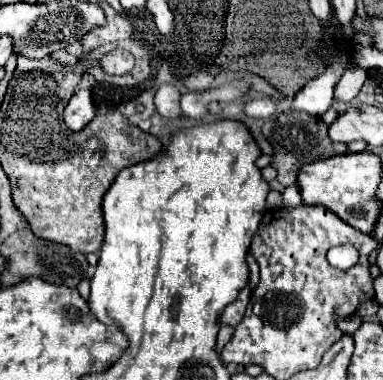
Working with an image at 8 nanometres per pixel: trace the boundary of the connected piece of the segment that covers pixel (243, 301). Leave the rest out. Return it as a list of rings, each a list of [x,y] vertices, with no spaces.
[[[247,285],[247,287],[243,287],[243,289],[239,291],[237,299],[235,299],[231,305],[225,307],[225,311],[223,311],[223,315],[221,315],[221,323],[227,323],[227,325],[235,327],[235,325],[243,319],[243,313],[245,313],[245,307],[247,307],[249,299],[251,299],[251,287]]]

